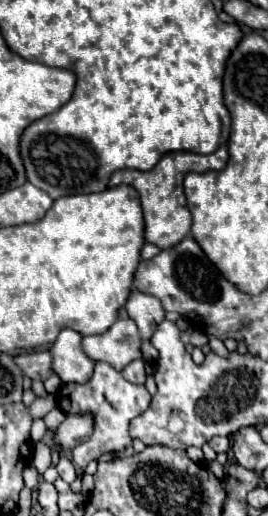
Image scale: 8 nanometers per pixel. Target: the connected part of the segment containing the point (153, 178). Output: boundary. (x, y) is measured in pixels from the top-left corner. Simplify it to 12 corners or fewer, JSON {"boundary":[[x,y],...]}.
{"boundary":[[171,152],[153,170],[119,170],[109,188],[141,196],[145,242],[171,248],[189,236],[183,194],[189,170],[227,164],[213,154]]}

